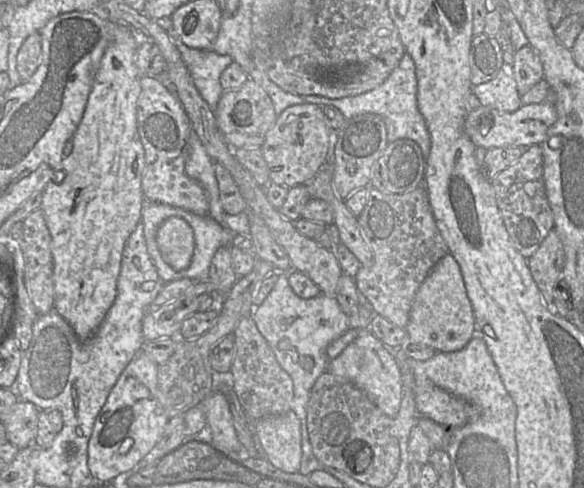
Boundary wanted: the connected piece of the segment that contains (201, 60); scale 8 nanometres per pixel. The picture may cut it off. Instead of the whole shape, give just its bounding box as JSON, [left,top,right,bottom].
[163,17,233,110]

